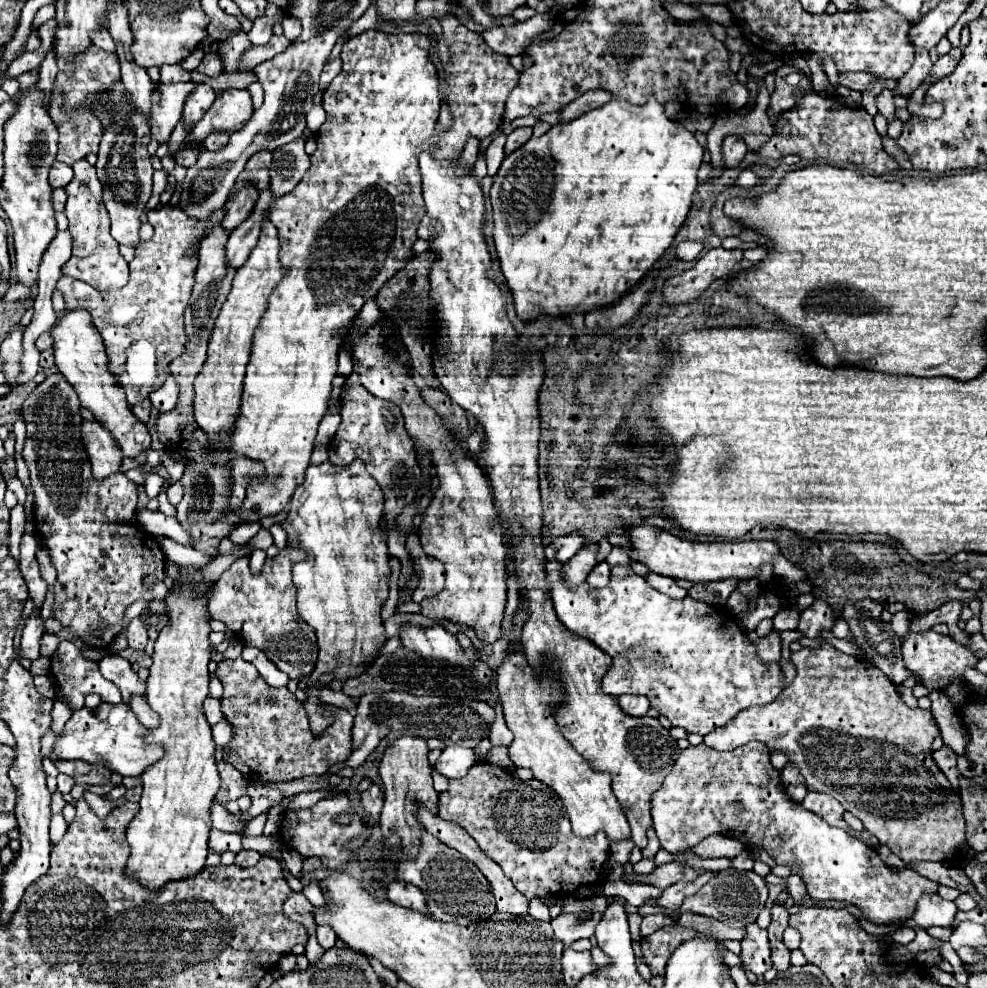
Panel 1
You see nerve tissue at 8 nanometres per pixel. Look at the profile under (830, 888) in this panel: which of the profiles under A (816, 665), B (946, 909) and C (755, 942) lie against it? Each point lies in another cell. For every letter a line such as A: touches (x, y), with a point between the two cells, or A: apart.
A: touches (737, 747)
B: touches (918, 899)
C: apart

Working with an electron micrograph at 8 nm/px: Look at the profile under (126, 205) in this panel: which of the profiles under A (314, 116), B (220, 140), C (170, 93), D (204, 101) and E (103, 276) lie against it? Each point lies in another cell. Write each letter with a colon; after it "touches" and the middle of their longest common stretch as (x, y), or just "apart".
A: apart
B: apart
C: touches (150, 129)
D: apart
E: touches (104, 205)

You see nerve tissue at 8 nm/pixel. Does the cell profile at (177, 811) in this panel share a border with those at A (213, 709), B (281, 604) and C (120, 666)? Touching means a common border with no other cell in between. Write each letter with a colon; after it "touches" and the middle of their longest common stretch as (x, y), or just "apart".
A: touches (204, 712)
B: touches (208, 601)
C: touches (146, 688)

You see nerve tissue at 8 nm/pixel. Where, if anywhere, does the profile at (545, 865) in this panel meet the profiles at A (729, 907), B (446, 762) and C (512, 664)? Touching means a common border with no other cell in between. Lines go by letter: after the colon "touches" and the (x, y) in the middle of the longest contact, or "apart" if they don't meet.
A: apart
B: touches (464, 775)
C: touches (567, 813)

